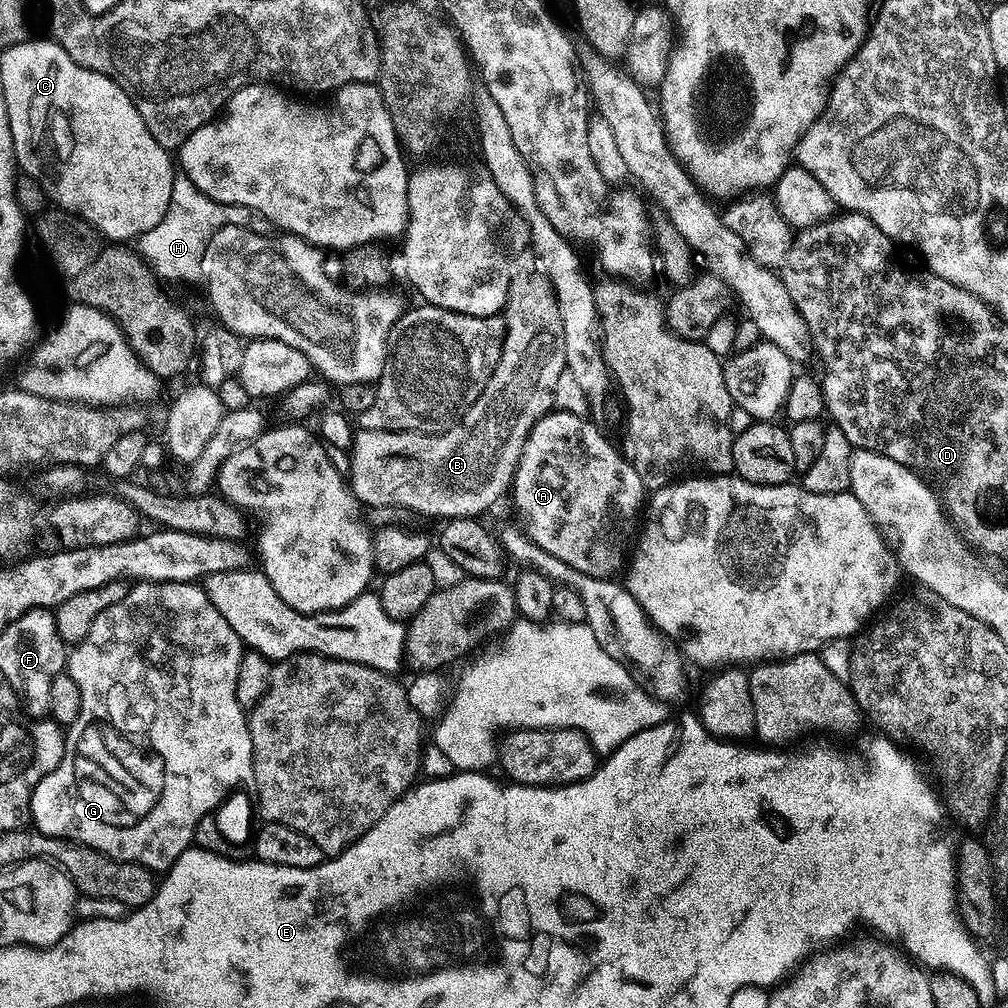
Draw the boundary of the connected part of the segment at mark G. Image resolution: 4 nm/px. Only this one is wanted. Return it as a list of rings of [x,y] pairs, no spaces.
[[[133,583],[128,589],[126,598],[122,598],[122,602],[114,602],[110,610],[104,610],[102,614],[98,614],[94,626],[90,626],[90,634],[86,634],[86,638],[82,638],[82,642],[67,653],[66,670],[70,678],[78,682],[78,690],[82,690],[82,710],[75,722],[67,725],[64,756],[58,762],[58,766],[50,770],[50,774],[46,774],[38,782],[38,786],[34,786],[30,820],[33,820],[31,823],[35,831],[47,836],[57,836],[63,840],[77,841],[110,858],[140,864],[144,868],[153,870],[171,868],[172,863],[187,848],[193,847],[195,827],[198,826],[198,822],[205,816],[215,813],[229,793],[237,791],[241,786],[252,786],[256,783],[248,716],[244,708],[239,705],[238,696],[235,694],[239,667],[242,666],[245,653],[244,641],[238,638],[238,634],[234,634],[230,622],[222,618],[218,606],[214,606],[207,591],[199,583]]]

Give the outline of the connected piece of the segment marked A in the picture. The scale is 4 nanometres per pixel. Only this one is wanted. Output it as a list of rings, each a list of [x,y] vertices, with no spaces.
[[[547,412],[534,426],[522,450],[522,458],[512,479],[510,501],[516,507],[516,520],[520,528],[534,543],[583,574],[611,580],[616,576],[615,572],[623,568],[625,571],[629,563],[630,549],[642,524],[646,489],[632,461],[624,456],[617,445],[615,448],[590,421],[569,412]]]

